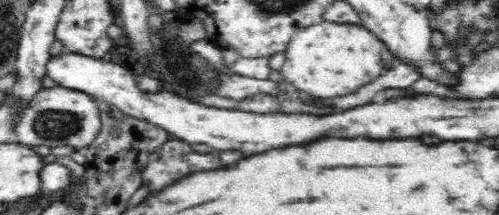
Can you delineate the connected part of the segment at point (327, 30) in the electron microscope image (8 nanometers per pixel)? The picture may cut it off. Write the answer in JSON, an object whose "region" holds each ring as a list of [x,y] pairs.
{"region":[[[324,19],[318,24],[306,26],[298,32],[292,34],[290,42],[286,44],[284,50],[284,63],[279,72],[284,76],[284,82],[294,86],[296,90],[302,90],[310,96],[318,98],[336,98],[344,94],[356,92],[360,86],[366,86],[368,82],[376,80],[382,72],[382,50],[385,44],[376,38],[373,32],[368,32],[364,25],[349,25],[346,23],[334,22]]]}

